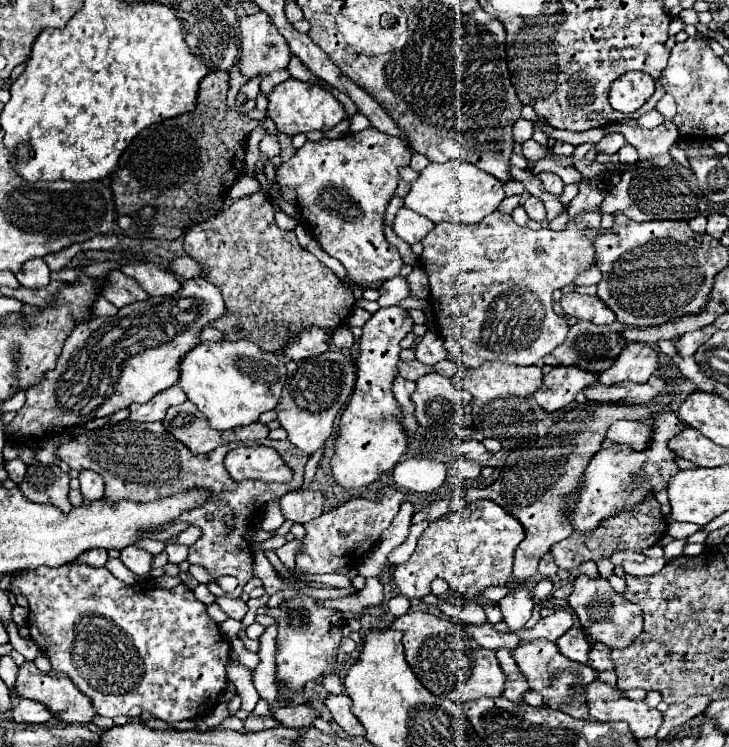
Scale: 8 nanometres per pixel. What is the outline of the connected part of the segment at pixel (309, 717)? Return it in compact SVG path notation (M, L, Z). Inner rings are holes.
M294 705L294 707L278 707L278 711L274 711L274 717L286 727L308 727L312 725L314 717L318 717L318 713L306 707L306 715L304 715L304 707Z

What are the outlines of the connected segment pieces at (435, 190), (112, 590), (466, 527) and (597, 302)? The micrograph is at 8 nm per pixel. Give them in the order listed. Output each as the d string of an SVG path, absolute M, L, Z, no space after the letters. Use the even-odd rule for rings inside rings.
M448 161L448 163L430 163L420 171L418 179L410 183L408 195L402 199L404 207L428 217L432 223L458 221L458 223L480 223L486 215L496 211L504 199L502 183L472 163Z
M62 565L18 573L10 591L28 599L30 635L50 659L52 669L66 673L72 683L92 699L92 707L98 715L116 719L128 715L132 709L140 709L142 713L150 713L152 717L170 723L194 719L218 701L228 683L226 663L230 643L208 617L206 605L200 603L184 583L174 589L162 589L154 583L126 585L106 567Z
M480 499L480 501L464 507L462 511L446 513L438 521L430 523L430 527L418 537L418 545L416 545L416 551L412 553L412 557L404 565L398 565L394 569L394 583L398 585L398 589L404 597L420 599L430 593L430 583L436 577L442 577L448 581L448 585L454 593L462 595L462 599L478 601L486 587L510 583L512 553L522 539L524 539L524 527L520 525L520 521L514 515L510 515L508 511L504 511L500 505L496 505L490 499Z
M568 293L560 301L564 313L576 317L576 319L586 319L596 325L612 325L616 321L614 311L600 299L600 297L590 297L590 295L580 295L580 293Z

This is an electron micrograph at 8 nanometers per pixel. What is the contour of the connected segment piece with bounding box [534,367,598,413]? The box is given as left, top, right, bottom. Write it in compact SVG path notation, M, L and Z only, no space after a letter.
M552 367L548 375L544 375L544 387L534 393L538 405L544 411L558 411L570 405L580 389L596 383L596 373L582 371L582 367Z

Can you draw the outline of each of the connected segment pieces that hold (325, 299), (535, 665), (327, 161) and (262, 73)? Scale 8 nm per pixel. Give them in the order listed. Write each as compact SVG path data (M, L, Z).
M266 187L248 197L234 201L228 209L220 209L202 223L192 223L184 233L184 251L202 267L202 277L216 285L226 303L226 313L212 323L212 327L224 333L224 339L238 341L248 339L256 343L262 351L280 355L286 341L308 327L336 329L346 323L352 309L356 307L354 293L332 273L324 263L320 263L310 251L306 251L294 231L282 231L274 221L274 207Z
M540 639L540 641L520 641L520 645L512 651L512 657L516 659L520 671L528 679L528 685L532 691L540 693L544 697L544 703L552 709L564 711L576 719L588 719L588 707L584 699L586 687L596 679L596 671L588 665L580 665L568 657L564 657L556 643Z
M370 127L360 133L348 133L340 139L320 139L306 141L294 157L282 163L276 171L276 181L282 187L290 187L296 191L296 205L302 207L302 221L318 239L320 247L336 257L348 271L348 277L358 285L374 285L386 279L400 275L402 257L394 245L390 245L382 233L382 219L390 197L398 185L398 167L410 163L410 151L406 141L398 137L390 137Z
M256 11L254 15L240 17L240 37L238 37L238 67L244 77L254 79L254 77L268 77L274 71L286 69L290 61L290 49L286 39L278 33L274 27L272 19L264 11Z

